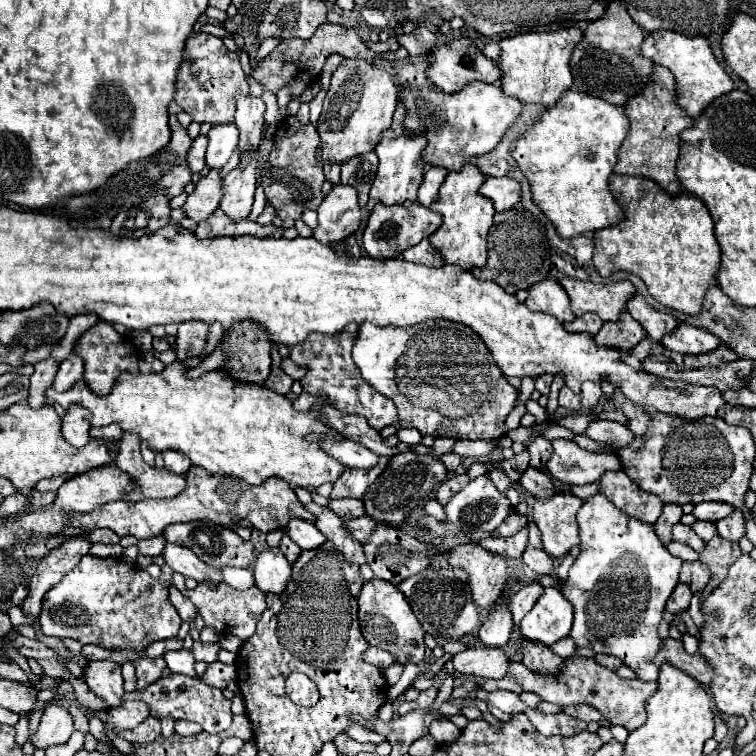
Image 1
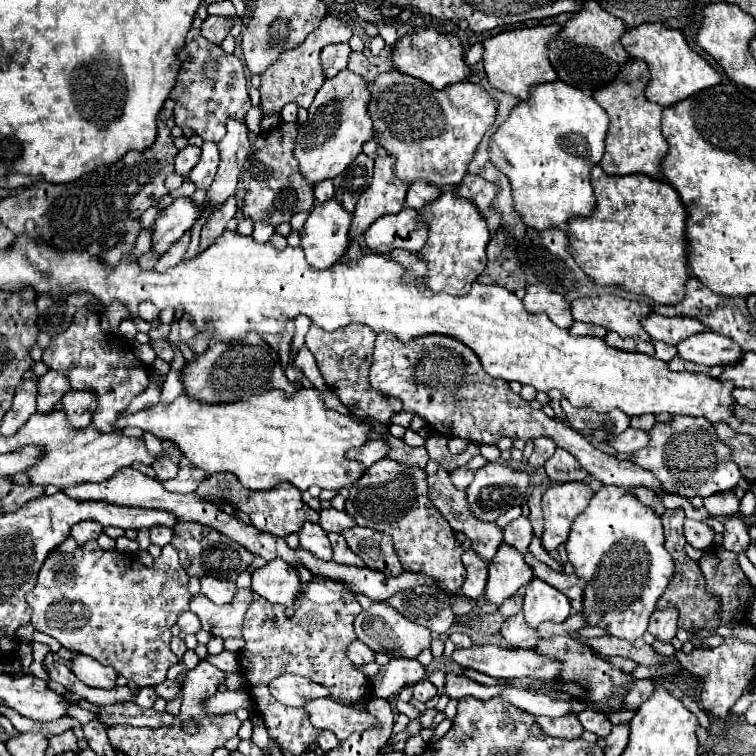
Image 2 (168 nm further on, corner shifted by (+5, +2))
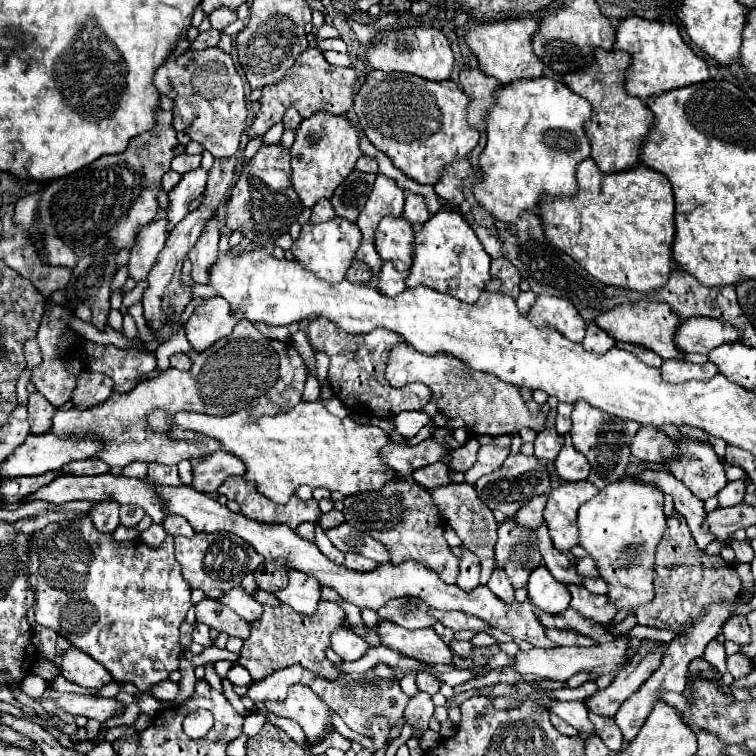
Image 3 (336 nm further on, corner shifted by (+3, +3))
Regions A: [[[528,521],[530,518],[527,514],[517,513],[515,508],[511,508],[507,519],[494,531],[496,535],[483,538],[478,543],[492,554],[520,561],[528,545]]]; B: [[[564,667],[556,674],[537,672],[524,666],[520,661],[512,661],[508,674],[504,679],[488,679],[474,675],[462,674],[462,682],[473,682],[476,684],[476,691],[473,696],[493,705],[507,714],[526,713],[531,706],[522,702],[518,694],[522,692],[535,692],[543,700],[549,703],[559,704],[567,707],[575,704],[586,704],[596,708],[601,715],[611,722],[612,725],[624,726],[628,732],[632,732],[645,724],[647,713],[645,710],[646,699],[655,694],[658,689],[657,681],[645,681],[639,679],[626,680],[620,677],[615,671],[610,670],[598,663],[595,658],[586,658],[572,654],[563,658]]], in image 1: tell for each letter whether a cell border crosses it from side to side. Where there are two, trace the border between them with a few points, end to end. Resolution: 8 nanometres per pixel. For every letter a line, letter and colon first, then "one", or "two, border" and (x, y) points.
A: two, border (526, 525), (522, 525), (509, 536), (495, 535)
B: two, border (477, 689), (494, 691), (504, 688), (518, 693)

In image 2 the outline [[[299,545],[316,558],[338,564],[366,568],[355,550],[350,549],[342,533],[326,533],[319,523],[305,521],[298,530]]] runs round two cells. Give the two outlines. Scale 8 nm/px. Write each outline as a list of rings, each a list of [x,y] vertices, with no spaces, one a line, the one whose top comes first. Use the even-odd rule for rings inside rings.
[[[305,521],[301,530],[298,530],[299,545],[316,558],[332,561],[332,547],[327,533],[319,523]]]
[[[327,533],[332,547],[332,561],[347,566],[366,568],[365,563],[355,550],[350,549],[342,533]]]

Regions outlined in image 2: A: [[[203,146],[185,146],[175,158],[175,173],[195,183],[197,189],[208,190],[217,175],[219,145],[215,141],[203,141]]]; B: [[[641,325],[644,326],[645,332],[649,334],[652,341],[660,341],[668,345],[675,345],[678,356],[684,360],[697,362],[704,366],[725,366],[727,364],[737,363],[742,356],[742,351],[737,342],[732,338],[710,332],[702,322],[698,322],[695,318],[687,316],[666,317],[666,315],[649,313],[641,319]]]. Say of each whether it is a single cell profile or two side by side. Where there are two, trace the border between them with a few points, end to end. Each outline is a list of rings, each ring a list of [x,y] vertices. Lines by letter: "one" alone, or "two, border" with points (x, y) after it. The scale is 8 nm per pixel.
A: two, border (201, 147), (200, 157), (188, 172), (188, 175)
B: two, border (707, 329), (693, 333), (675, 345)

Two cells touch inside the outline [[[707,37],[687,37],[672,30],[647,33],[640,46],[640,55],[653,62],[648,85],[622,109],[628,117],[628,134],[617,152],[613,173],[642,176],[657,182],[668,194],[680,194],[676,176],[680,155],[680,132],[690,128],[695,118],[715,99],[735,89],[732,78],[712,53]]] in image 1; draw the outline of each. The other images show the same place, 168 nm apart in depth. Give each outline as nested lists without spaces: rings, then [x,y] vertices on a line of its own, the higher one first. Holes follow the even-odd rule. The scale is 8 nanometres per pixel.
[[[656,30],[647,33],[640,46],[641,56],[672,72],[676,85],[676,104],[691,118],[697,118],[715,97],[735,89],[732,78],[716,60],[708,42],[707,37],[703,36],[687,37],[672,30]]]
[[[653,64],[653,72],[648,85],[622,106],[628,117],[628,134],[617,152],[617,162],[613,173],[642,176],[657,182],[668,194],[680,194],[681,184],[676,176],[676,163],[680,155],[680,132],[690,128],[695,118],[691,118],[676,104],[676,85],[672,72],[665,66]]]

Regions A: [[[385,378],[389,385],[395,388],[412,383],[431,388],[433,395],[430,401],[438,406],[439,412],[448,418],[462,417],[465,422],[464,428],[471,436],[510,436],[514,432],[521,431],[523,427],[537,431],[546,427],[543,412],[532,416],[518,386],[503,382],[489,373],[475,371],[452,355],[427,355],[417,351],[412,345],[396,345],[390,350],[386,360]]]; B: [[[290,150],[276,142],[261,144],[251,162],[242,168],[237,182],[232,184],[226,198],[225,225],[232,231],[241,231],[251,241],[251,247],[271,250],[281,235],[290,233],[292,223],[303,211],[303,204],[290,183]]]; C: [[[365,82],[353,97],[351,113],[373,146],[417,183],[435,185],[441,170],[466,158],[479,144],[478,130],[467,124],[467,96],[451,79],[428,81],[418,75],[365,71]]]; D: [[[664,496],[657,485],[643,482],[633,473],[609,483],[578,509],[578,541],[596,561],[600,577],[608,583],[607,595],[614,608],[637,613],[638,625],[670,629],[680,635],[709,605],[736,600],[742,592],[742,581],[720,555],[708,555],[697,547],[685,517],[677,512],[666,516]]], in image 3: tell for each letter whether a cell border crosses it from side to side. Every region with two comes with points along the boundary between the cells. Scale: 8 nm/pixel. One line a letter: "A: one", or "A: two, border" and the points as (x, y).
A: one
B: one
C: one
D: two, border (666, 516), (665, 527), (656, 544), (652, 565), (653, 596), (637, 612)

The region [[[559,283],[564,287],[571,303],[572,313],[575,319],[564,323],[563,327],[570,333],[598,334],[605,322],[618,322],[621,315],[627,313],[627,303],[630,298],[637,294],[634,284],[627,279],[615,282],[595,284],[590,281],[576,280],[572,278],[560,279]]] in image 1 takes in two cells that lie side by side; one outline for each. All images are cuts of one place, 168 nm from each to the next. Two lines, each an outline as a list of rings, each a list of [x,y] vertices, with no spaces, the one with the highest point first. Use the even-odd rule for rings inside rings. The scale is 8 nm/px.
[[[566,277],[559,283],[569,296],[575,317],[594,313],[604,323],[620,321],[621,315],[627,313],[628,300],[637,294],[634,284],[627,279],[595,284]]]
[[[587,313],[581,317],[575,317],[571,322],[564,323],[563,327],[570,333],[588,333],[591,335],[598,334],[604,321],[597,314]]]

